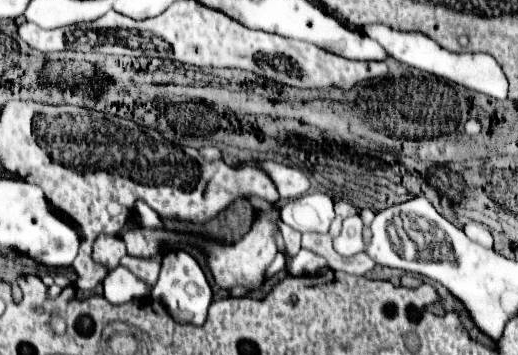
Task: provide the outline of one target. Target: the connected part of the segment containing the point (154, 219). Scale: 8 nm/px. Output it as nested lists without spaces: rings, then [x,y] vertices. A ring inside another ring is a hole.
[[[137,201],[135,211],[137,211],[141,227],[147,227],[147,229],[165,229],[161,217],[149,205],[143,205],[143,201]]]

